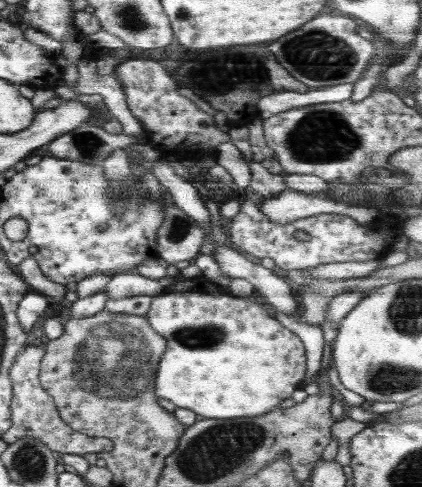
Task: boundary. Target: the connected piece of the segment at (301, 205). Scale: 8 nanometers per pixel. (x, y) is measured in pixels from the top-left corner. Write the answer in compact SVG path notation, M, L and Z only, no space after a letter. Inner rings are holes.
M290 190L261 201L261 210L272 222L280 224L319 214L336 213L348 215L358 223L368 225L373 214L369 206L350 206L344 202L336 202L324 192L304 194Z

